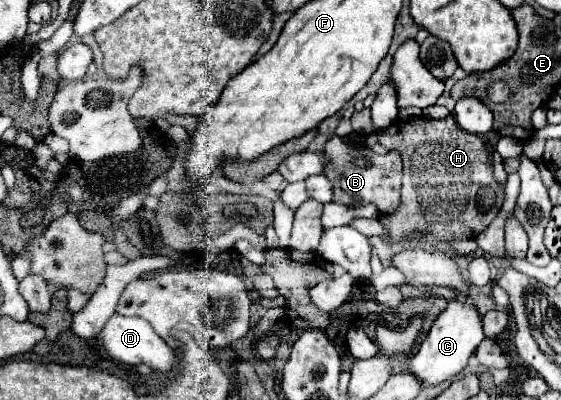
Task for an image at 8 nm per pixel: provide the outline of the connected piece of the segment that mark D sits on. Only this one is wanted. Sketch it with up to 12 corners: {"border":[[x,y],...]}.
{"border":[[114,314],[102,328],[118,362],[170,372],[176,352],[142,318]]}

